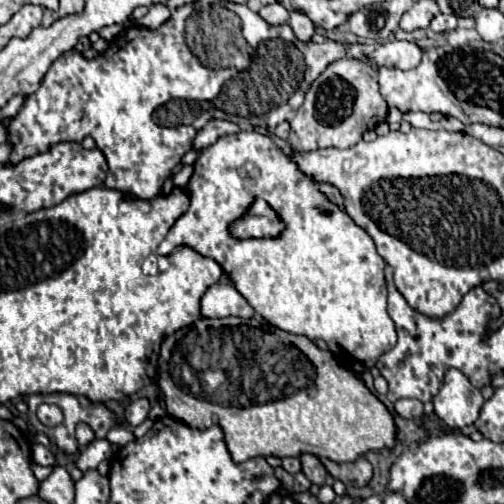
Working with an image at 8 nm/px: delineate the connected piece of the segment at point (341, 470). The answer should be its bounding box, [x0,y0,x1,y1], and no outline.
[321,457,371,487]

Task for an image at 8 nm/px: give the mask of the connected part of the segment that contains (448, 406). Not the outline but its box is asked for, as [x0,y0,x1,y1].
[433,369,483,429]

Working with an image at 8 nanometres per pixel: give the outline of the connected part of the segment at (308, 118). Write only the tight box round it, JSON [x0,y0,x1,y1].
[289,59,387,151]

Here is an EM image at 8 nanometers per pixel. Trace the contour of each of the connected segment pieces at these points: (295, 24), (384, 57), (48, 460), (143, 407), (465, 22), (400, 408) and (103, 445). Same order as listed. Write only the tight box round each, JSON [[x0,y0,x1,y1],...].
[[289,13,315,41],[367,41,423,69],[33,445,55,465],[125,397,149,427],[433,15,475,31],[395,399,424,419],[77,439,111,473]]

